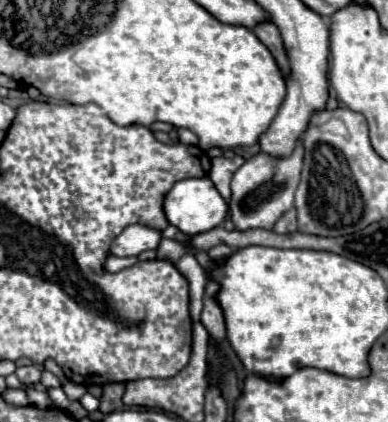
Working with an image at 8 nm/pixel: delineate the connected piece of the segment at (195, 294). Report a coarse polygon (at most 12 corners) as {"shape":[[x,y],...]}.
{"shape":[[192,254],[176,267],[190,283],[190,315],[200,321],[204,269]]}

